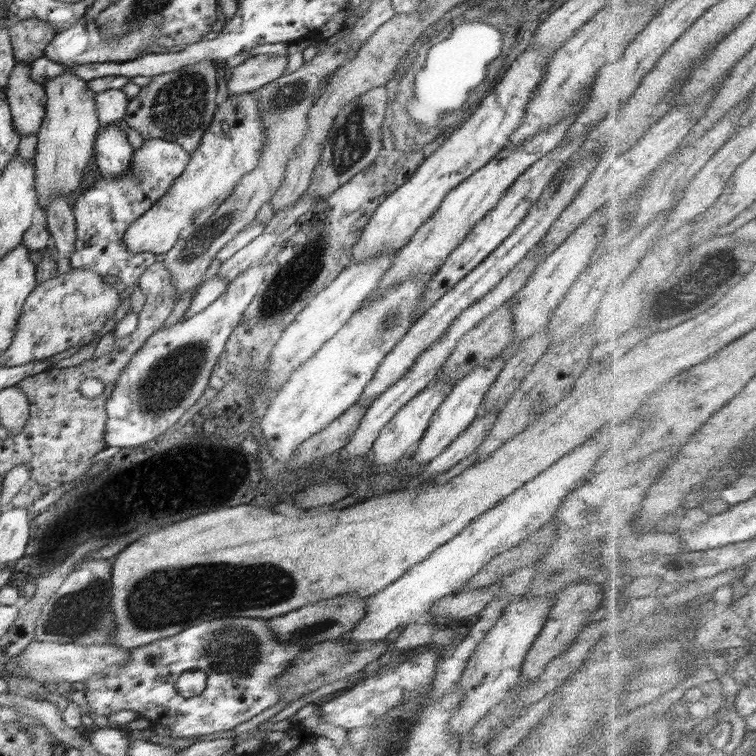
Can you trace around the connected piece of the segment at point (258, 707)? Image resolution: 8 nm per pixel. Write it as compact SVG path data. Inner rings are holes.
M214 618L190 626L173 637L161 638L156 642L130 649L130 656L125 662L114 664L108 671L94 674L84 683L88 706L93 713L105 717L118 711L131 710L138 718L149 720L152 727L162 725L170 729L171 740L232 730L279 702L282 691L276 683L278 676L284 676L284 673L288 672L294 657L316 644L284 644L269 630L268 621L269 618ZM195 670L206 672L206 689L198 696L184 698L176 691L176 680L182 673Z

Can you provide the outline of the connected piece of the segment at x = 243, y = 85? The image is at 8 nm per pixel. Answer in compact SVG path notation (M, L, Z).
M258 54L232 68L233 73L227 88L230 95L258 90L269 82L280 78L286 70L287 55Z

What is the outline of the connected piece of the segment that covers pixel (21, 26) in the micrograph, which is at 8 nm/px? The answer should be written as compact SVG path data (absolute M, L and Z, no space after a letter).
M26 18L8 29L16 62L32 62L44 57L45 48L58 33L49 22L39 18Z

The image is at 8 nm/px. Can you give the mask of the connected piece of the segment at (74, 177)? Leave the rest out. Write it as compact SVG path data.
M62 73L48 82L44 90L47 103L33 157L39 217L43 217L50 205L50 197L67 197L80 188L88 160L95 153L95 140L102 125L97 117L95 94L87 87L86 80L72 73Z

